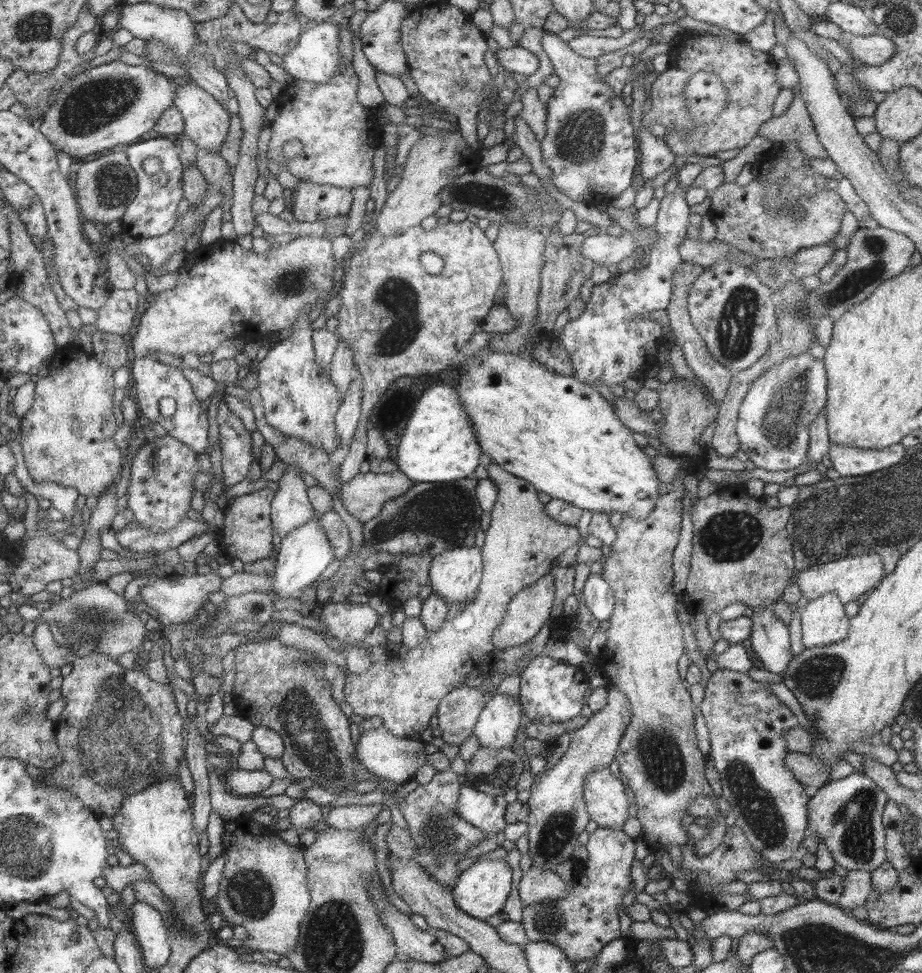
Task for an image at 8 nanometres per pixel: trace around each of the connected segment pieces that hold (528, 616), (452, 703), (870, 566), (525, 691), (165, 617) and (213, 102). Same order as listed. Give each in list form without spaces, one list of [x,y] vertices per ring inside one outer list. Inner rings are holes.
[[[550,571],[510,602],[507,614],[494,634],[495,646],[504,650],[524,645],[540,632],[546,620],[552,618],[550,608],[554,604],[556,589],[555,578]]]
[[[468,684],[455,687],[444,696],[437,714],[444,742],[461,745],[468,736],[472,736],[487,701],[480,689],[468,687]]]
[[[872,552],[840,558],[800,571],[797,574],[797,582],[795,584],[798,585],[802,594],[809,601],[824,596],[826,593],[835,593],[840,602],[845,603],[857,601],[862,594],[876,589],[886,576],[887,572],[882,555]]]
[[[544,654],[531,660],[520,674],[520,698],[530,722],[561,723],[581,714],[589,675],[580,666]]]
[[[211,571],[206,575],[176,576],[176,578],[156,578],[154,582],[146,584],[140,588],[140,596],[146,606],[150,606],[158,612],[158,620],[168,626],[168,624],[182,624],[196,617],[198,609],[203,607],[211,592],[220,591],[220,586],[224,584],[224,579],[217,575],[216,571]]]
[[[178,79],[178,96],[175,98],[175,108],[181,113],[184,119],[184,130],[182,136],[188,136],[197,146],[197,150],[210,150],[220,153],[220,146],[224,144],[224,138],[228,134],[230,126],[230,116],[222,104],[218,104],[218,99],[208,94],[206,90],[198,86],[190,79]]]

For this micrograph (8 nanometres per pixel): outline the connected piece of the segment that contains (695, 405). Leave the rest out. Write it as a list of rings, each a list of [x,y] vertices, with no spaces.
[[[684,377],[672,378],[667,384],[660,384],[657,389],[659,392],[659,406],[664,415],[664,425],[660,429],[658,440],[668,449],[670,454],[684,454],[684,456],[698,456],[702,450],[696,444],[700,440],[700,434],[710,426],[719,414],[719,407],[716,401],[708,399],[706,391],[699,386],[684,379]]]

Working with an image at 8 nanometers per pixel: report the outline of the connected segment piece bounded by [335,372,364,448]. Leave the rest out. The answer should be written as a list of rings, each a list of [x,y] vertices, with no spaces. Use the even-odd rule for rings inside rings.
[[[356,373],[352,384],[342,397],[343,402],[335,416],[335,425],[338,427],[340,448],[352,443],[355,431],[363,415],[363,388],[362,376]]]

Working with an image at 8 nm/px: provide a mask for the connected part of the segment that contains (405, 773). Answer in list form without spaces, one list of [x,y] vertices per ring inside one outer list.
[[[384,727],[366,729],[360,733],[356,744],[356,756],[368,773],[380,778],[394,782],[401,787],[410,778],[414,779],[414,774],[426,762],[424,743],[408,737],[397,737]]]

